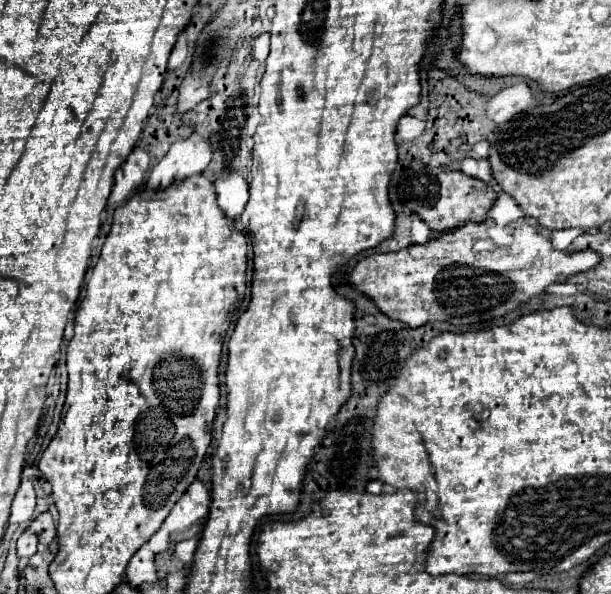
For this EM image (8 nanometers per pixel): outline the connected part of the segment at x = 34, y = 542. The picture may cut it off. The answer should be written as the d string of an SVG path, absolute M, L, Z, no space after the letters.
M24 532L20 538L18 538L18 558L22 560L28 560L34 552L36 552L36 546L38 546L38 538L34 532Z

